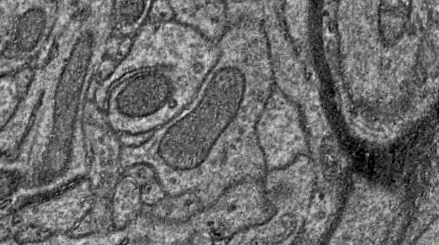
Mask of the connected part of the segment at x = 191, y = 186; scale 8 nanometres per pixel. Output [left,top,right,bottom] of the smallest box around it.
[119,18,274,208]

